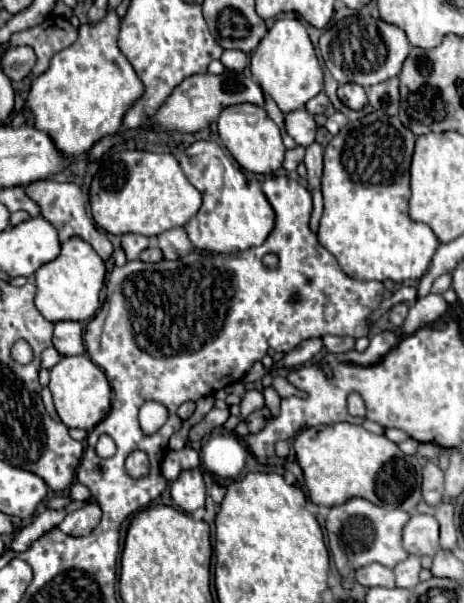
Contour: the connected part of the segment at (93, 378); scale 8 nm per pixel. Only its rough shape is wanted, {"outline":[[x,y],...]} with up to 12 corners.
{"outline":[[86,354],[50,370],[56,412],[92,430],[110,410],[110,384]]}

